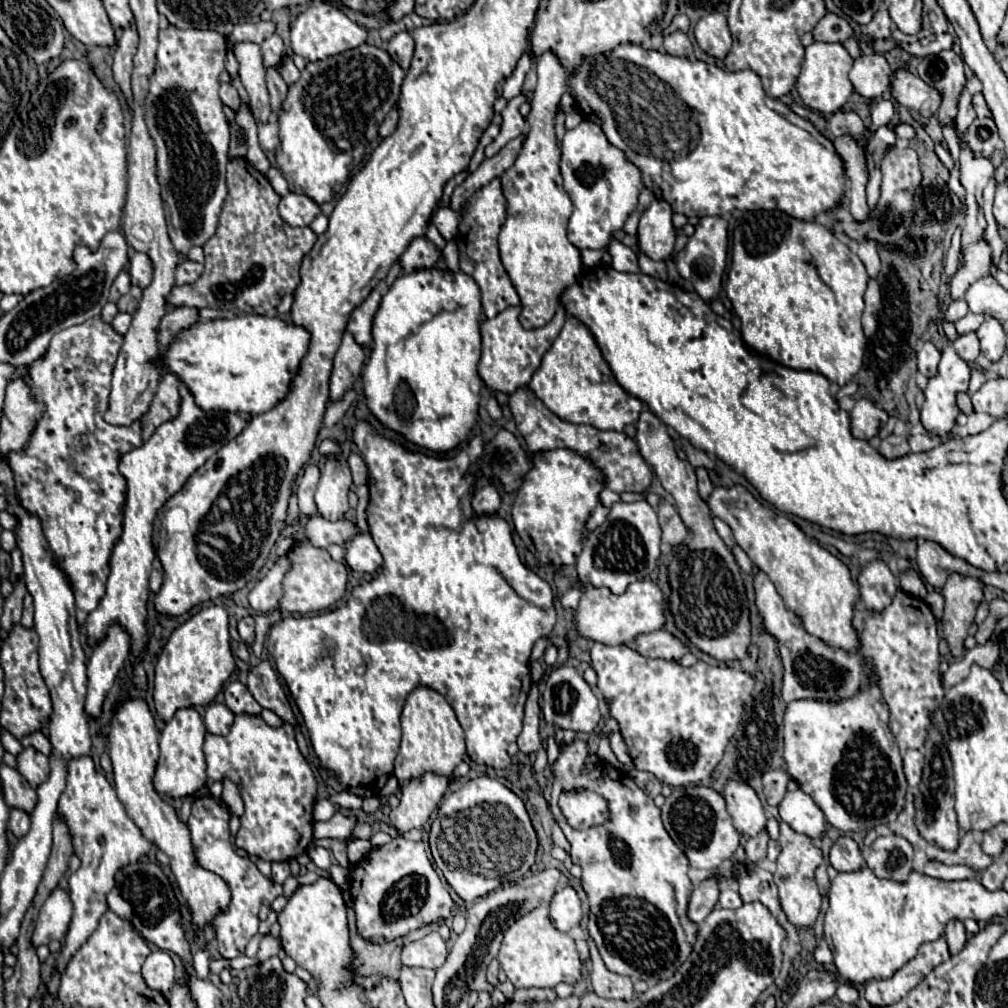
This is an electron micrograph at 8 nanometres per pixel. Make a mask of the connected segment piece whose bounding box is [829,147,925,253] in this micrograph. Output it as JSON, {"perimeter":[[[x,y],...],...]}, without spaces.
{"perimeter":[[[893,147],[887,157],[881,163],[881,171],[883,171],[883,183],[881,183],[881,199],[875,207],[875,217],[873,221],[867,219],[863,223],[857,223],[851,219],[851,213],[845,205],[841,205],[837,211],[829,213],[835,221],[835,229],[837,231],[845,231],[851,239],[855,241],[863,241],[863,239],[873,239],[877,243],[887,243],[887,245],[895,245],[895,247],[905,247],[909,253],[917,253],[921,251],[925,245],[917,243],[915,239],[911,239],[909,233],[909,223],[911,223],[911,215],[913,215],[913,193],[915,189],[921,185],[921,171],[919,171],[919,157],[913,149],[905,147]]]}

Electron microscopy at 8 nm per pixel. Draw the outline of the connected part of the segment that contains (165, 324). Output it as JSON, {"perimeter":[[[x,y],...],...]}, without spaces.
{"perimeter":[[[179,307],[179,309],[171,309],[163,315],[161,325],[157,329],[157,339],[159,345],[169,345],[173,335],[177,335],[181,329],[193,325],[199,319],[199,313],[195,307]]]}

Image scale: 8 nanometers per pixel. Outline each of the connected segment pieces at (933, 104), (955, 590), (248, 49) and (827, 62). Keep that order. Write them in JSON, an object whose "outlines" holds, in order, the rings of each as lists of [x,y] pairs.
{"outlines":[[[[897,69],[891,73],[889,89],[899,105],[917,111],[923,117],[931,117],[937,113],[939,93],[933,87],[925,85],[919,77],[911,75],[907,69]]],[[[951,575],[941,589],[945,597],[945,613],[939,621],[939,637],[949,643],[953,657],[963,655],[963,641],[973,623],[977,605],[983,601],[983,585],[965,575]]],[[[241,41],[235,43],[233,53],[239,63],[241,83],[249,93],[253,113],[259,121],[267,121],[271,117],[271,109],[269,109],[269,93],[265,87],[265,67],[261,57],[261,47],[257,43]]],[[[811,43],[809,47],[805,47],[805,59],[795,81],[803,105],[821,115],[837,113],[853,93],[851,81],[847,77],[851,67],[853,67],[853,59],[849,57],[847,49],[841,43]]]]}

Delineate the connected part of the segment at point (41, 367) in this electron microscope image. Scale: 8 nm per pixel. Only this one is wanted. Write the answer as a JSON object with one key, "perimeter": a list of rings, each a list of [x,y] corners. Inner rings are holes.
{"perimeter":[[[93,317],[87,323],[63,329],[59,331],[59,335],[53,335],[47,347],[47,355],[35,359],[35,363],[31,363],[31,367],[27,369],[29,375],[25,377],[27,385],[31,387],[31,397],[37,403],[45,405],[43,415],[31,431],[27,447],[23,447],[23,451],[11,451],[11,455],[7,455],[7,461],[15,475],[17,495],[23,507],[41,519],[51,553],[73,587],[79,625],[85,623],[87,615],[103,597],[103,587],[109,575],[111,547],[115,545],[115,539],[119,539],[123,527],[123,503],[127,483],[117,469],[119,459],[123,453],[143,445],[139,421],[129,427],[115,427],[103,421],[103,413],[109,405],[107,401],[111,391],[111,373],[121,345],[123,337],[115,333],[111,325],[103,323],[101,317]]]}

